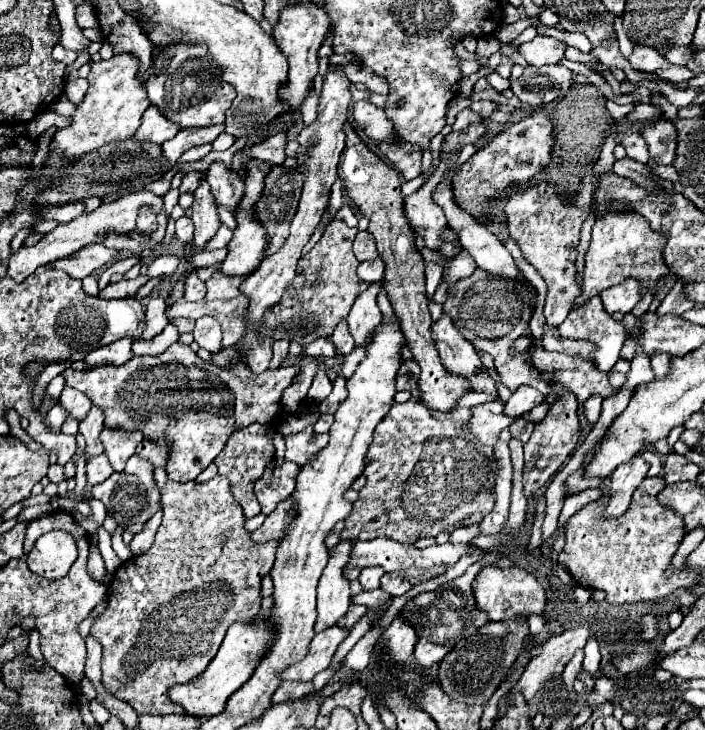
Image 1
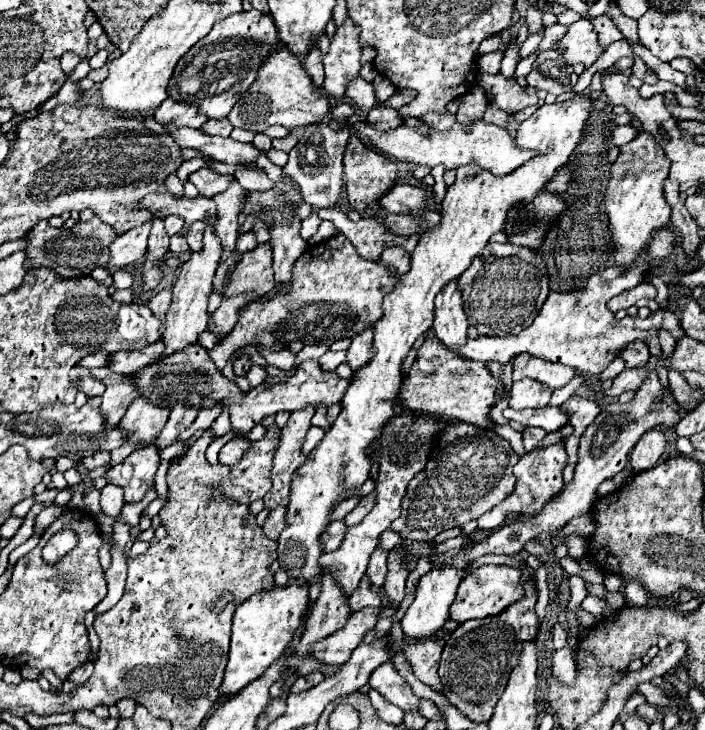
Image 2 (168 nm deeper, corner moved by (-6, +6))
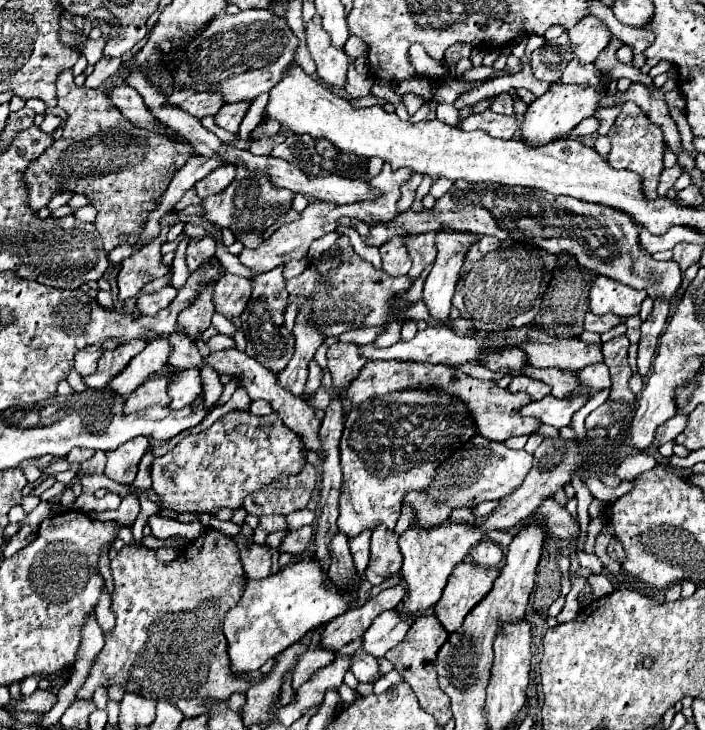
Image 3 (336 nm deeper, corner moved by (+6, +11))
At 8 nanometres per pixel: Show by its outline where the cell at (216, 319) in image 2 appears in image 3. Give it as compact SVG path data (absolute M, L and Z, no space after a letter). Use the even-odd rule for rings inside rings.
M224 274L224 280L214 286L214 308L226 318L240 316L244 306L248 304L248 298L252 294L252 282L242 276Z

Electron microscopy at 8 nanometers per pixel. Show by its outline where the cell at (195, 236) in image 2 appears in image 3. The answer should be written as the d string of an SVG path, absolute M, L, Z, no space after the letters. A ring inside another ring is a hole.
M206 236L202 240L190 240L188 244L188 250L186 250L186 264L188 264L188 270L194 272L198 266L202 266L204 262L208 262L210 258L214 258L214 248L216 248L216 242L214 238Z

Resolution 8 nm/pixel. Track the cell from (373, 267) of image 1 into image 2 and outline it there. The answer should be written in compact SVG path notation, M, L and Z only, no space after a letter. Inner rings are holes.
M396 245L388 247L388 249L382 253L382 257L380 257L380 263L396 269L398 275L408 271L408 261L410 261L410 253L406 253L404 247L396 247Z

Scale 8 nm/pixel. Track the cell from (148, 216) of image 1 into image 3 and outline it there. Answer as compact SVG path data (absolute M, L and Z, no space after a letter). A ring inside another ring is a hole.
M162 226L160 234L140 252L122 260L122 270L118 274L118 298L122 302L134 298L144 284L168 274L171 267L164 266L160 246L166 242L171 226Z

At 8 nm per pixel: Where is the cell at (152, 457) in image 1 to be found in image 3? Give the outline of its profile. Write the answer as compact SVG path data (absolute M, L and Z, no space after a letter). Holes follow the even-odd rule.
M184 368L176 370L170 376L168 394L172 398L170 408L184 408L192 400L196 400L202 394L202 382L200 382L200 368Z

